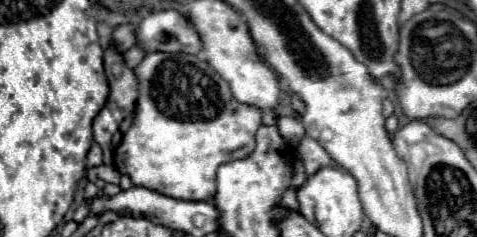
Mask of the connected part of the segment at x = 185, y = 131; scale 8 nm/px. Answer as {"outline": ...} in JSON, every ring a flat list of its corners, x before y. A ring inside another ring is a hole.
{"outline":[[149,52,133,72,139,82,139,98,135,104,133,126,115,148,115,168,121,174,127,174,133,186,145,186,179,200,211,200,215,196,217,166,253,152,255,132,261,126,263,112,237,102,229,84,207,62,193,54]]}

